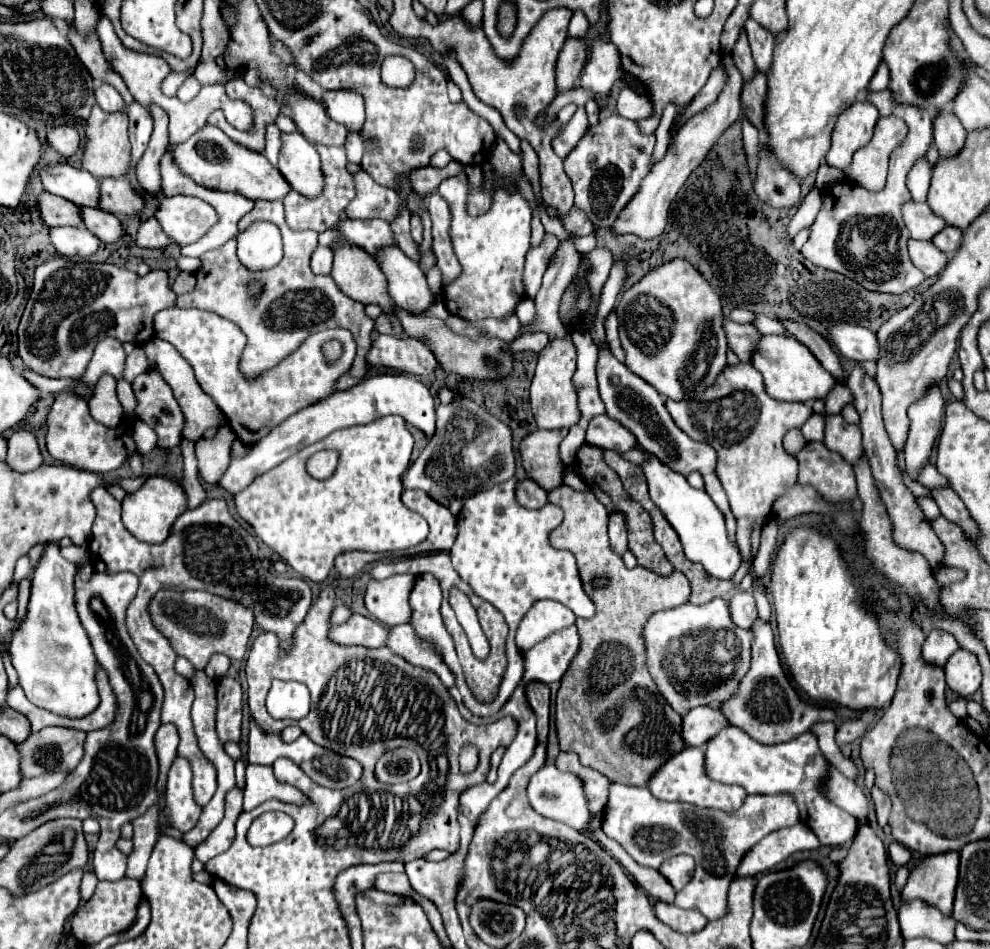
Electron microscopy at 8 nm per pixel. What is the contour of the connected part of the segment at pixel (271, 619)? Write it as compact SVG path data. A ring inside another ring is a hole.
M97 486L91 492L91 500L97 510L97 516L91 528L91 542L89 542L91 564L99 572L101 568L103 572L109 572L109 574L127 570L139 578L137 596L131 600L127 608L127 616L125 616L129 636L137 644L141 658L149 666L153 666L153 670L157 672L163 684L165 700L161 708L161 722L173 722L177 726L179 736L181 736L177 756L185 756L191 760L195 802L199 806L205 806L216 791L216 770L201 752L195 730L193 730L193 722L191 722L193 688L187 678L179 676L173 670L173 662L177 654L169 646L169 640L163 638L163 634L157 632L157 628L151 624L147 604L159 588L207 590L217 596L237 600L253 610L255 622L259 624L259 628L263 632L273 632L279 638L281 650L287 652L293 646L295 628L305 618L313 602L312 591L305 579L281 578L281 575L273 575L267 568L263 568L255 552L259 550L255 536L249 534L239 522L233 520L233 516L227 510L225 500L211 498L211 500L205 500L195 510L187 510L183 516L179 516L173 522L169 538L161 544L145 544L145 542L139 542L133 534L129 534L119 516L121 502L117 502L103 486ZM101 554L103 554L103 560L101 560Z

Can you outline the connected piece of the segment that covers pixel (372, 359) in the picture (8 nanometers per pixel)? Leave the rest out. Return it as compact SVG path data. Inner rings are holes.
M379 336L367 354L369 366L387 366L409 374L431 374L435 370L435 356L417 340L399 340L393 336Z

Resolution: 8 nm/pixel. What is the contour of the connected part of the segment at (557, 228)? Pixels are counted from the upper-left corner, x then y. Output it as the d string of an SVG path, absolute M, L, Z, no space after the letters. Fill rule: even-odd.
M541 210L541 222L544 226L546 232L551 232L551 234L555 234L559 240L565 240L571 238L571 236L563 230L563 226L559 224L559 220L557 222L553 222L553 220L549 220L547 216L545 216L545 212Z

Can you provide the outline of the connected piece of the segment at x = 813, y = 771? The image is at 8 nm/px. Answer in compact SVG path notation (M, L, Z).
M725 726L707 742L705 770L711 780L743 786L747 794L793 794L801 810L801 820L815 832L823 846L847 844L857 834L857 820L819 794L819 784L827 778L827 760L823 758L813 732L801 734L791 742L765 746L753 740L747 732L741 732L737 726Z

